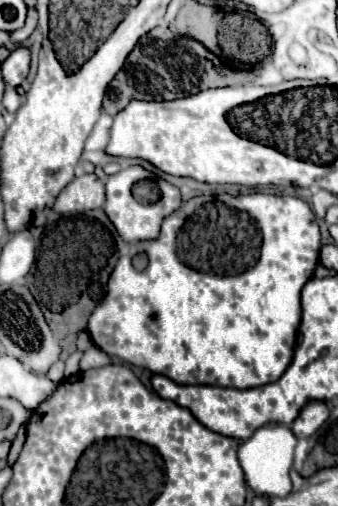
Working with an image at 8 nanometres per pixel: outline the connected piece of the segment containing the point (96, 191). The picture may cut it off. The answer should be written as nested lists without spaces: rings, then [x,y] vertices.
[[[81,174],[67,184],[55,200],[57,214],[81,214],[85,210],[101,208],[105,202],[105,184],[95,174]]]

